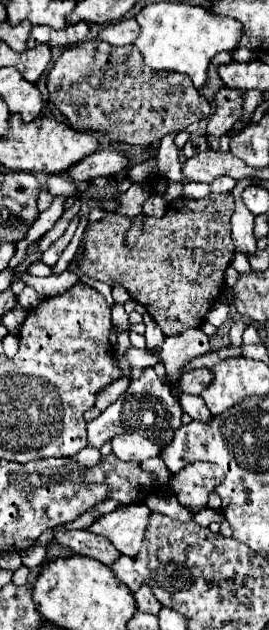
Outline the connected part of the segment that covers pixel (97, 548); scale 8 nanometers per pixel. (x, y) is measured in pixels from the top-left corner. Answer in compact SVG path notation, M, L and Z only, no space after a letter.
M88 529L56 531L54 541L62 543L64 547L70 547L76 555L86 555L86 557L98 559L104 565L110 565L110 563L114 563L114 559L120 557L120 551L110 545L110 539L96 535Z

